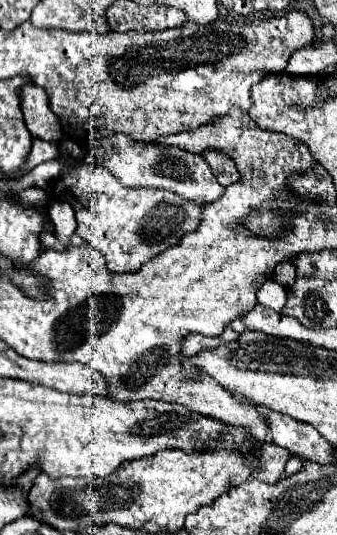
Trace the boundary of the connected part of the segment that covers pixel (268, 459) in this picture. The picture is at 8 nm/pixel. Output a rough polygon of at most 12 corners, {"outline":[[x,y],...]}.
{"outline":[[273,442],[261,446],[255,478],[275,484],[291,454]]}

